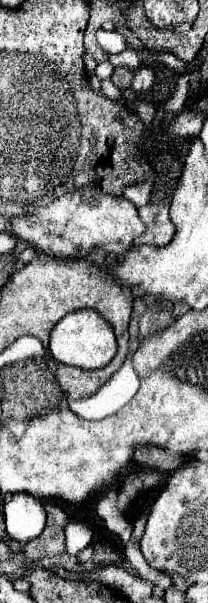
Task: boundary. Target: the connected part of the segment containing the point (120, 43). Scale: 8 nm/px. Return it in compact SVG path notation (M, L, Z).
M98 29L96 39L98 39L100 47L102 47L108 55L122 53L122 51L128 47L128 45L126 45L126 39L124 39L118 31L102 31L102 29Z

